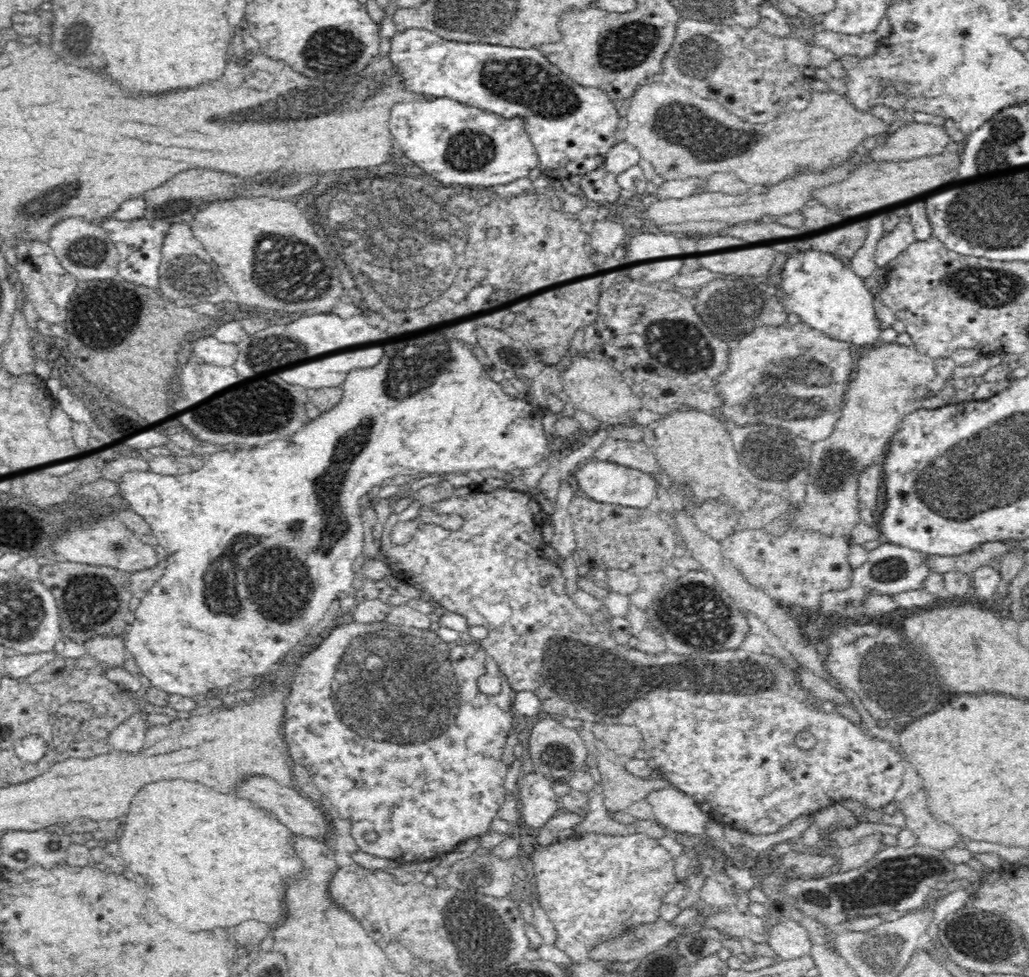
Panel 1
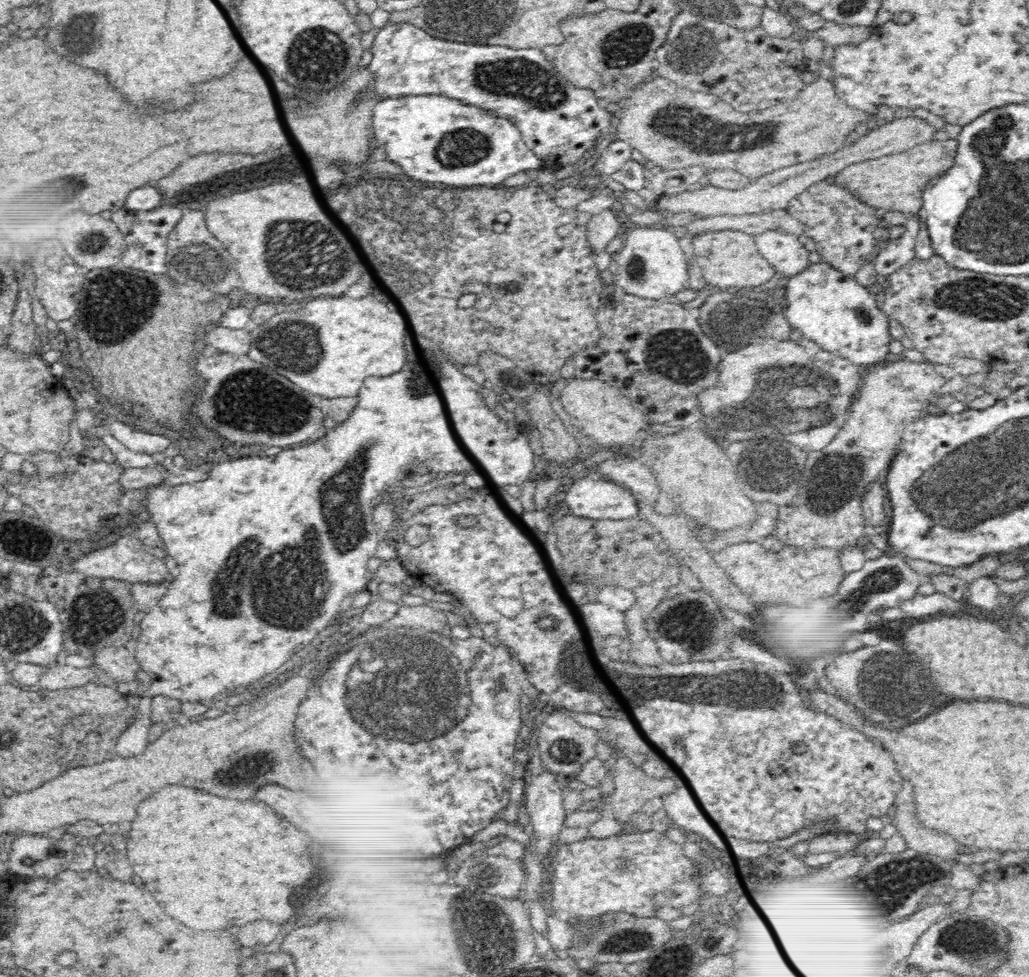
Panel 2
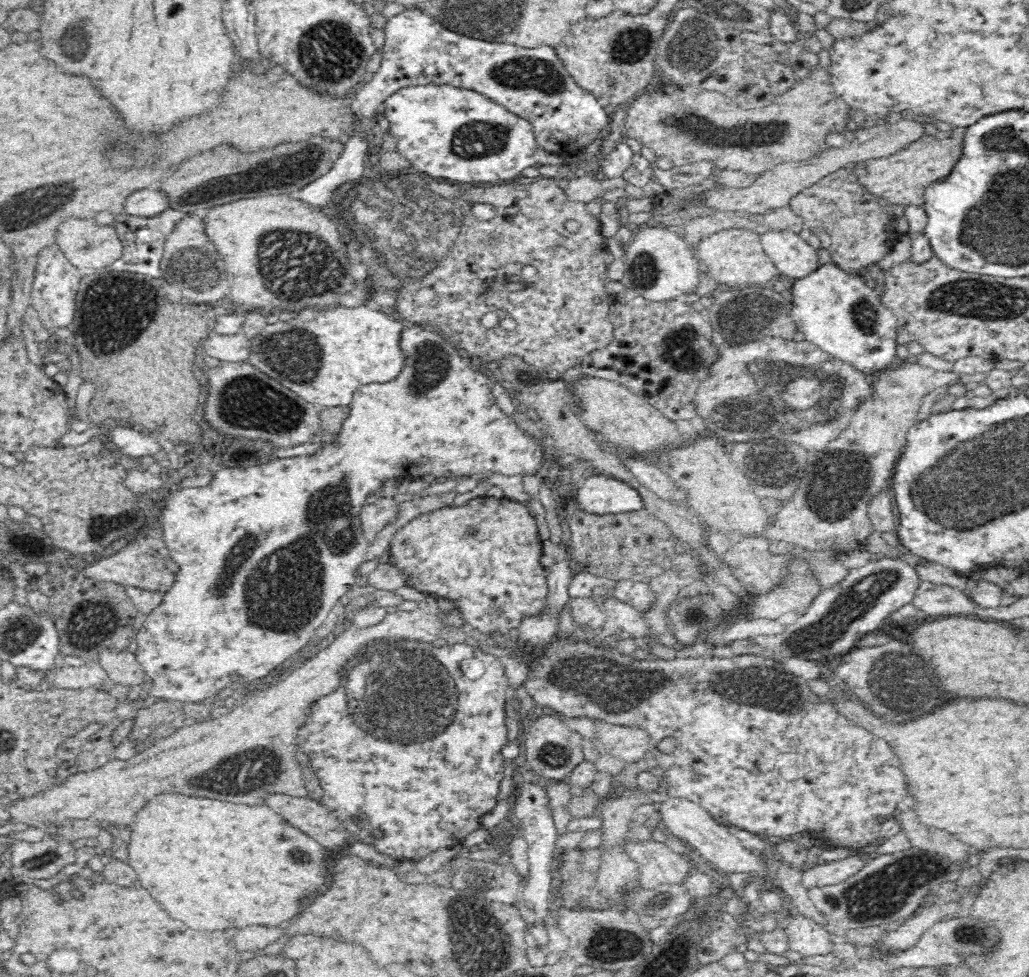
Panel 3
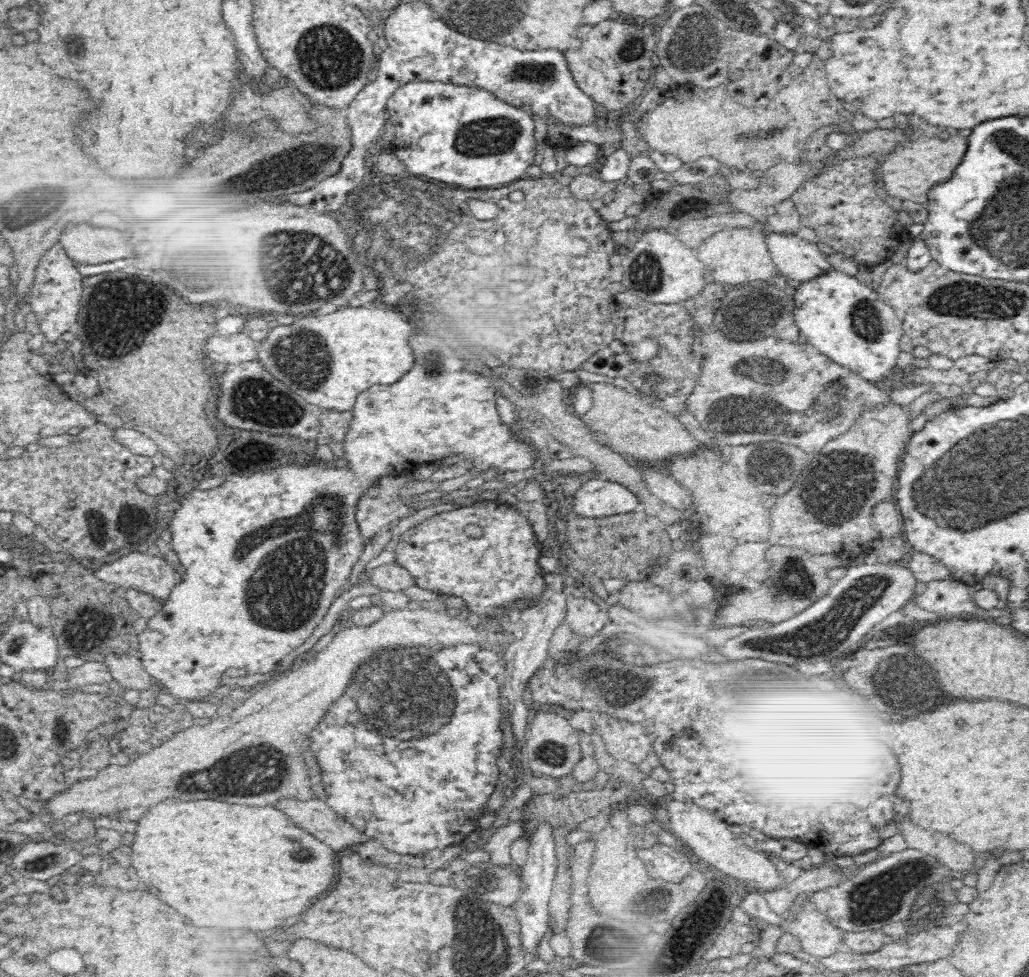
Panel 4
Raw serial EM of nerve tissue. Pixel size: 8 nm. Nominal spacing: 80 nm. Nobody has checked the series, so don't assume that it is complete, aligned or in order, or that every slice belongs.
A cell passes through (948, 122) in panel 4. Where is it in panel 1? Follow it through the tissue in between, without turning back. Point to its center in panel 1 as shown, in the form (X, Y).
(960, 63)

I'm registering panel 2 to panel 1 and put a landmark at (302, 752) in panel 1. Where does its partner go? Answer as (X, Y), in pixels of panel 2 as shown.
(308, 753)

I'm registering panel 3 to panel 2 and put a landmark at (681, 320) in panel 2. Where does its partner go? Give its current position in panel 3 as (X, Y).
(686, 317)

